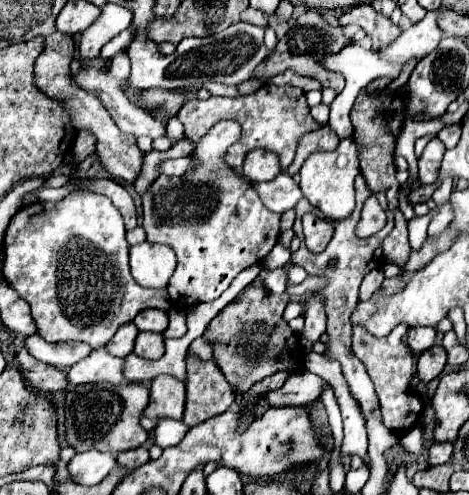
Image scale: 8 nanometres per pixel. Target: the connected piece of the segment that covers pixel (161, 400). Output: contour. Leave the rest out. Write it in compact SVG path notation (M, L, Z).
M157 376L151 382L151 398L145 416L181 420L183 410L185 410L185 384L173 376Z

